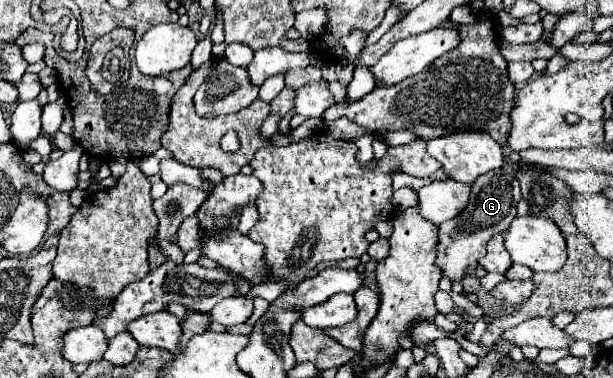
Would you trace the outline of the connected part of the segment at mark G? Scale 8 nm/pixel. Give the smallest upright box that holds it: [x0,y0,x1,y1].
[436,162,520,282]

